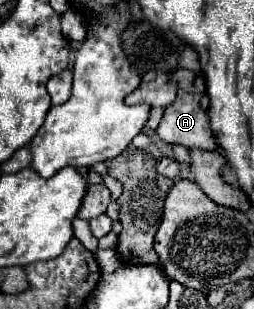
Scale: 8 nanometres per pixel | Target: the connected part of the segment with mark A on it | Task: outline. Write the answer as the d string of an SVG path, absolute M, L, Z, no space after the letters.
M177 69L171 75L173 83L177 83L177 99L165 107L163 119L157 127L157 135L165 141L165 143L179 143L185 145L187 149L195 147L195 149L215 149L215 139L211 135L209 129L209 119L207 119L207 111L199 105L201 97L205 95L205 77L203 73L195 73L195 71L187 71L187 69Z

